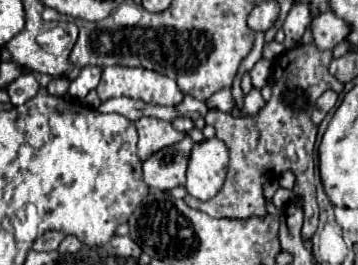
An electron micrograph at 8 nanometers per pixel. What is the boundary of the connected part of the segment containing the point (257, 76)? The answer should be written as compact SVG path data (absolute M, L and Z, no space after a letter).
M262 58L257 63L255 63L255 67L251 69L251 81L253 81L253 87L257 87L257 89L261 89L263 85L267 85L268 81L272 75L272 62Z

